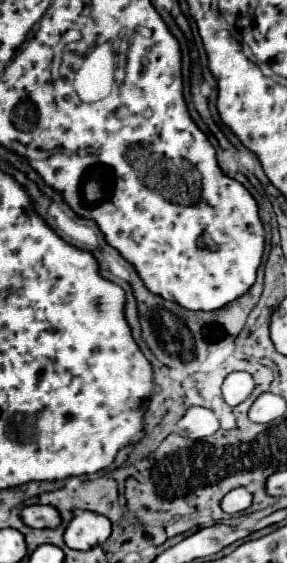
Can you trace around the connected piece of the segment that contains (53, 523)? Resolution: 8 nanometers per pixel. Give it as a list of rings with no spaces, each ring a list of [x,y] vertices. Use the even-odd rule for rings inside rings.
[[[26,506],[22,508],[20,518],[30,528],[56,528],[60,524],[60,514],[52,506]]]

